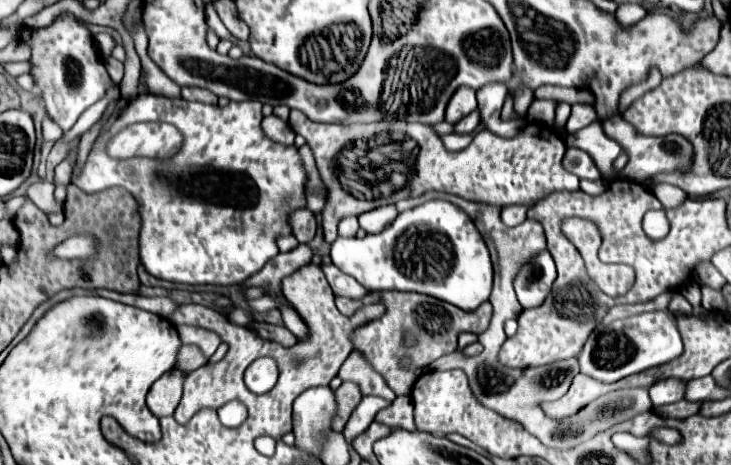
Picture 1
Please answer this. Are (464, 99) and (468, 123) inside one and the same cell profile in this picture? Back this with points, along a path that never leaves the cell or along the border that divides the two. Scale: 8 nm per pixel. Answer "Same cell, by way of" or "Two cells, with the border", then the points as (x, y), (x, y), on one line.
Two cells, with the border (455, 125), (457, 124), (457, 122), (459, 122), (459, 120), (462, 120), (465, 116), (468, 116), (471, 112), (473, 112), (473, 110), (478, 109)

